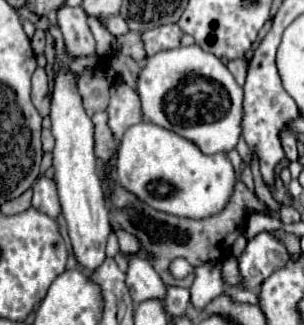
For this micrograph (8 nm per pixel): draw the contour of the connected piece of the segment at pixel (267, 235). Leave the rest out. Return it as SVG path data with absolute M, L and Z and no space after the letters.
M260 232L256 238L248 240L244 254L238 258L244 288L258 292L260 284L276 272L276 268L284 268L288 258L286 246L272 232Z

